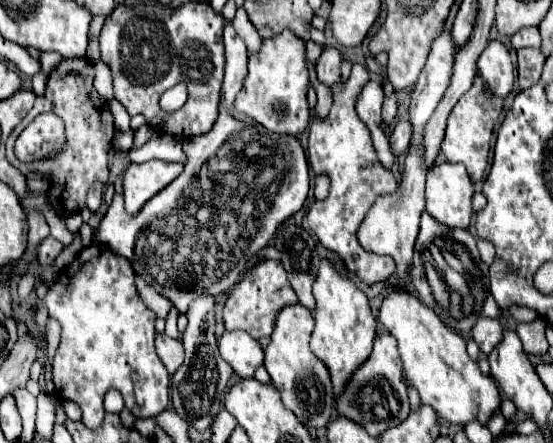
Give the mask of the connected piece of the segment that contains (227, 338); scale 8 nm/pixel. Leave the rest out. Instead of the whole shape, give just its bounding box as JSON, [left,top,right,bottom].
[217,331,263,377]

